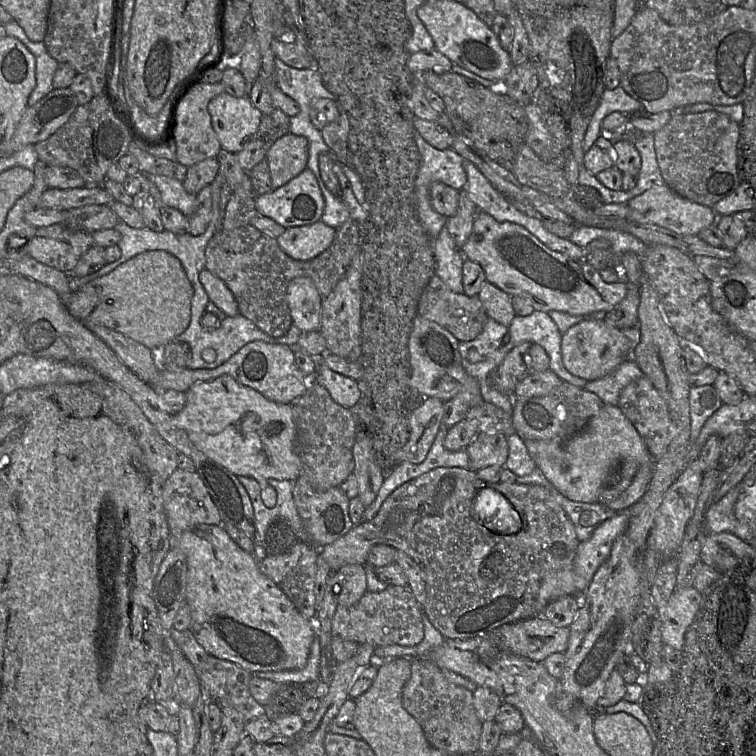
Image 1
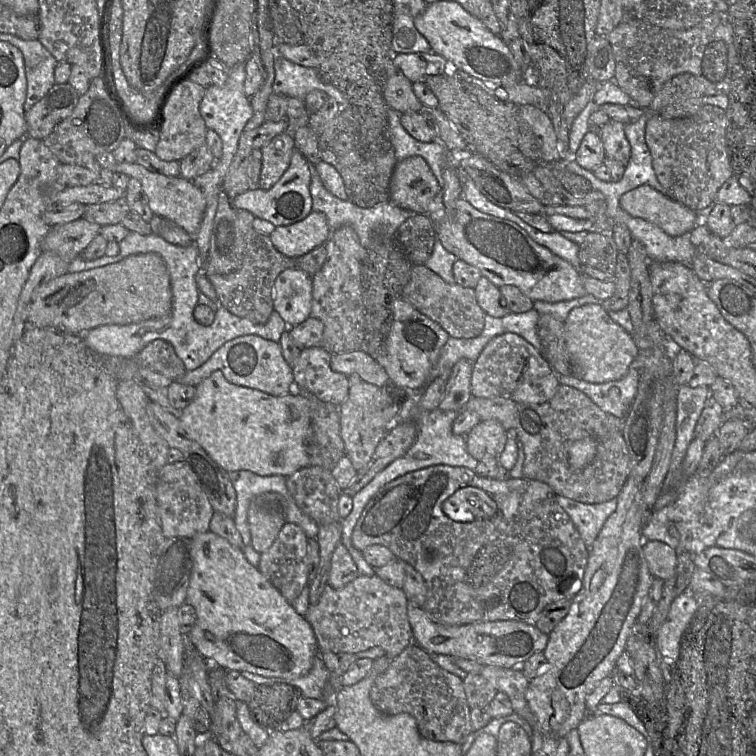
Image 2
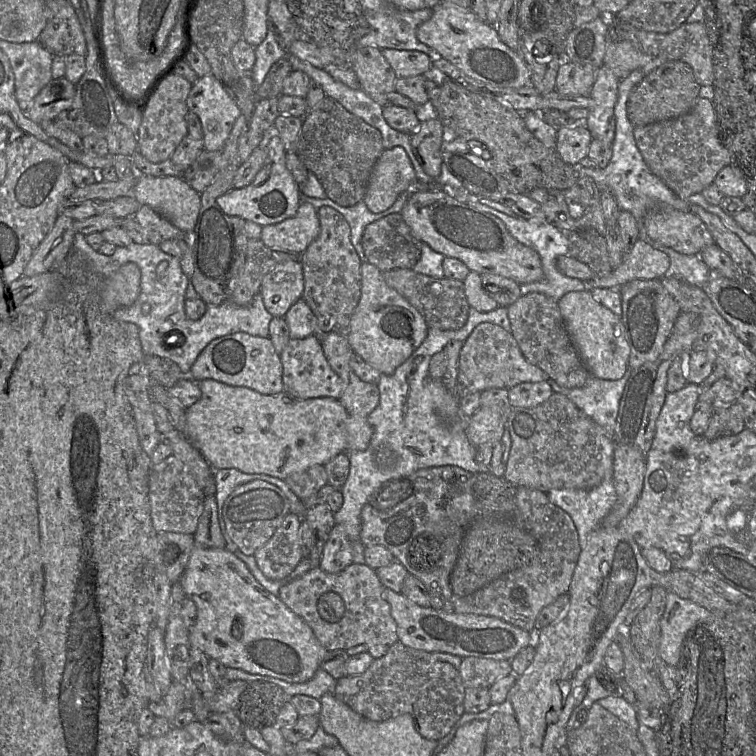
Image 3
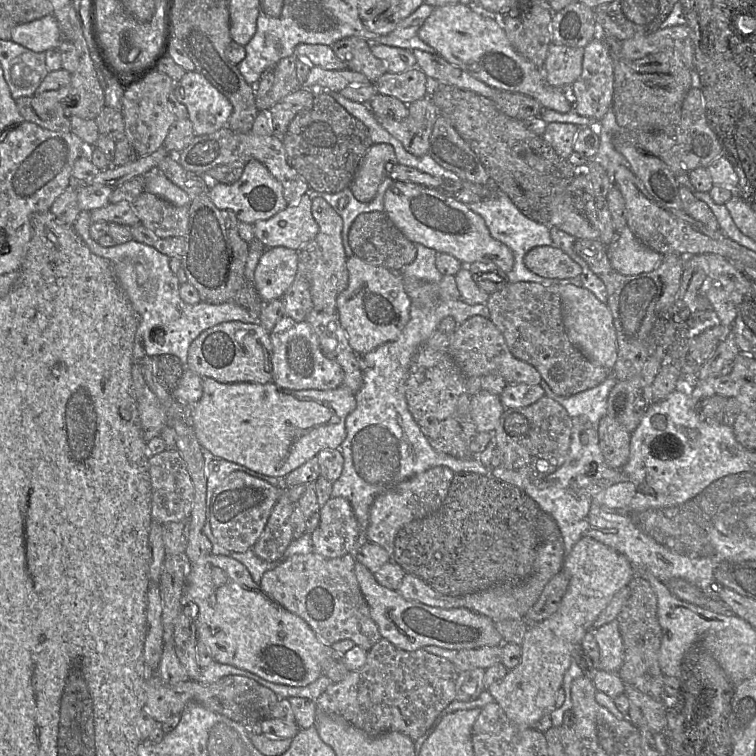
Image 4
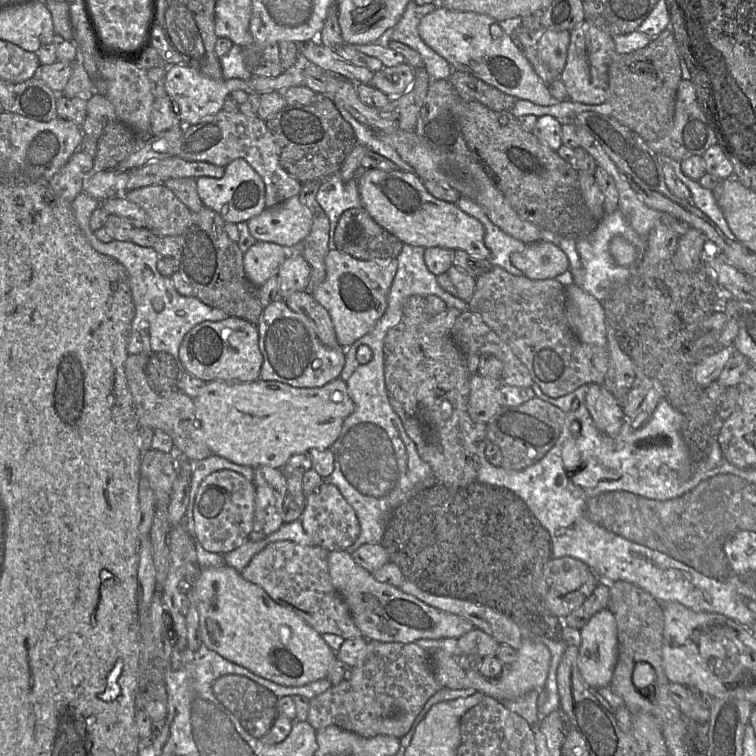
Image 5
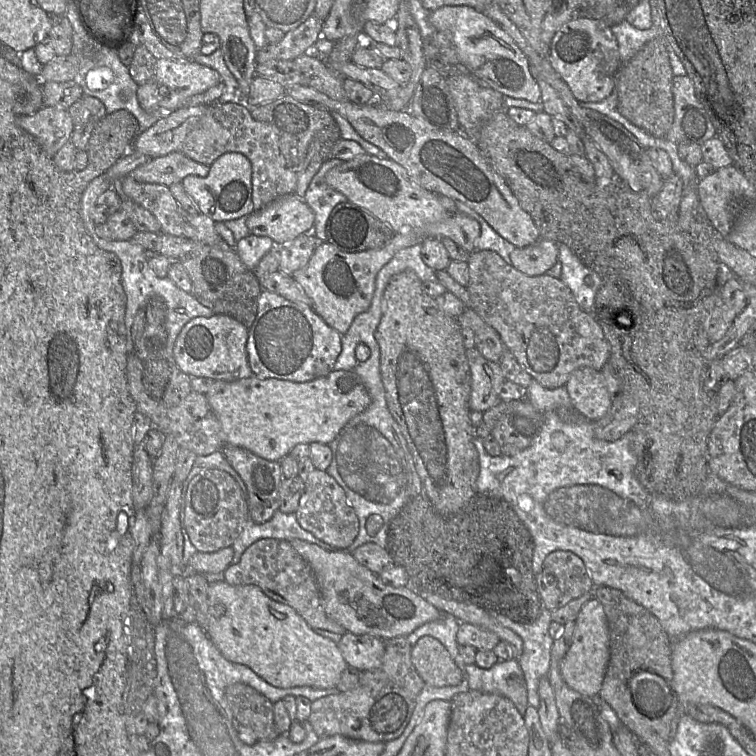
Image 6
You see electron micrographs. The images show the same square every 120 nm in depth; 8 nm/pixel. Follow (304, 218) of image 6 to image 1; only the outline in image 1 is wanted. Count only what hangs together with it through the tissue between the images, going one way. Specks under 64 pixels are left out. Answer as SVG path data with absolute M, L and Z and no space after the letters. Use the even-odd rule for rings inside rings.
M318 221L314 224L289 227L276 238L281 250L294 260L310 260L332 243L336 229Z

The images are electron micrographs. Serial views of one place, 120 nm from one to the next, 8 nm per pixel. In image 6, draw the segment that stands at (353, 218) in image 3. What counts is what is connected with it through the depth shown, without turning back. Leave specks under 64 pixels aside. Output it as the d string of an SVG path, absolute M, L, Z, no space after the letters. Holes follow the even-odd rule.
M330 158L324 162L310 182L303 198L315 216L312 234L321 242L325 242L325 226L331 211L338 204L347 202L347 198L326 185L324 179L328 171L342 162L337 158Z

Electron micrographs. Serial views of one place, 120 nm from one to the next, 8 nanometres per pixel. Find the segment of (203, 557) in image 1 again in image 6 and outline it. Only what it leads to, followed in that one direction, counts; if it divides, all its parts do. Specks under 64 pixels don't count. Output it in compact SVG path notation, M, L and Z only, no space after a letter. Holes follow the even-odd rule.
M224 580L210 583L205 630L208 638L227 660L249 667L275 687L334 688L347 667L335 642L316 633L292 607L269 598L255 585L232 585Z

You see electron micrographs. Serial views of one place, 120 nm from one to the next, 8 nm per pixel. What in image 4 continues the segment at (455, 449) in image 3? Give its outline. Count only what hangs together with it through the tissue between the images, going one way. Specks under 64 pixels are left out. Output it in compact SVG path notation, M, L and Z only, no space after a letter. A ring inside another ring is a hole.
M443 300L432 307L411 302L410 320L401 336L364 355L368 369L363 372L362 388L355 394L356 408L346 419L346 438L340 447L344 458L343 471L332 485L333 497L349 501L359 524L358 539L349 553L353 557L369 542L367 529L373 502L389 488L437 466L448 467L455 474L479 472L479 466L491 469L491 458L497 449L494 440L480 454L468 459L438 452L414 420L406 400L406 383L420 347L445 317L452 317L458 326L472 316L489 319L489 310L485 304L470 305L462 300Z

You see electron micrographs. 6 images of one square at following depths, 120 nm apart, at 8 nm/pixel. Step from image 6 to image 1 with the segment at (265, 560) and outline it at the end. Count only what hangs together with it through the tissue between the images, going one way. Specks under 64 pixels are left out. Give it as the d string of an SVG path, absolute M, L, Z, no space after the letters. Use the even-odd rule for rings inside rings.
M388 585L380 592L367 591L356 604L337 606L332 619L331 634L359 645L367 643L375 647L391 644L413 646L424 636L422 607L407 586Z

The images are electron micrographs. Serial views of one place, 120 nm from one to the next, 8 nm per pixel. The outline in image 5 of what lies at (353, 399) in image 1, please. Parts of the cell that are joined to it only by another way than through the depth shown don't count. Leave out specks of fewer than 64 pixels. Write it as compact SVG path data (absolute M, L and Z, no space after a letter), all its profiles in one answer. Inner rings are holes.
M283 300L270 303L262 310L256 325L259 348L263 355L260 379L278 381L296 388L320 388L339 379L345 365L345 349L324 345L317 336L313 323L295 313Z

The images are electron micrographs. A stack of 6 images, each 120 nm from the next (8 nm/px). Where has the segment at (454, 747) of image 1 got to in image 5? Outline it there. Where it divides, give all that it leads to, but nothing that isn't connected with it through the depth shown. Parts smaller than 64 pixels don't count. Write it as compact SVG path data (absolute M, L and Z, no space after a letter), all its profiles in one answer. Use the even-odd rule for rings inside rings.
M368 640L366 657L361 664L352 668L350 677L310 700L307 722L316 732L328 726L336 726L363 738L393 736L401 739L409 732L426 702L440 689L430 665L428 652L415 643Z

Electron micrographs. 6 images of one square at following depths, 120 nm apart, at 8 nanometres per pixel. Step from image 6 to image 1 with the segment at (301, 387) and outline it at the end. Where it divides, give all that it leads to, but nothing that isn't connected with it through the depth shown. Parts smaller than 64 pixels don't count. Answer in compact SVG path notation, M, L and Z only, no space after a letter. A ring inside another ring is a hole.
M229 375L194 384L185 393L186 404L175 415L176 423L209 458L234 475L254 478L265 487L269 487L268 479L294 482L300 476L301 461L296 452L296 425L290 404L273 402Z

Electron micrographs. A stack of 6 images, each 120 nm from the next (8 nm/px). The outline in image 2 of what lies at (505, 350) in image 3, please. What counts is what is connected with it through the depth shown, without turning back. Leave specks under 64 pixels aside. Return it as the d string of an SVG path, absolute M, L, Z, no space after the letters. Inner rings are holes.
M505 333L494 337L472 364L472 397L510 397L522 383L554 372L551 365L532 344L517 334Z

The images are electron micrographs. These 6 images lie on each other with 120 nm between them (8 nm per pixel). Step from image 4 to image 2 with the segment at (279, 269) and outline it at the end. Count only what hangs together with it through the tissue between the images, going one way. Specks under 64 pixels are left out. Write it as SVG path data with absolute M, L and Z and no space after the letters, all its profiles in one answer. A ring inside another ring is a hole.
M297 269L281 272L273 286L274 311L288 326L295 326L311 316L312 276Z

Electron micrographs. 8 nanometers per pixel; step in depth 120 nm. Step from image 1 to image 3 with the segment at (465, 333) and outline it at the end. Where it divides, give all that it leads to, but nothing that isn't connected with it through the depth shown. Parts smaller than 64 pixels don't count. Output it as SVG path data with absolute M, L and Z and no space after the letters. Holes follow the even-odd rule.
M395 269L384 272L389 287L404 297L424 317L427 325L440 330L459 330L468 319L470 305L465 295L463 281L449 278L433 278L416 273L412 269Z

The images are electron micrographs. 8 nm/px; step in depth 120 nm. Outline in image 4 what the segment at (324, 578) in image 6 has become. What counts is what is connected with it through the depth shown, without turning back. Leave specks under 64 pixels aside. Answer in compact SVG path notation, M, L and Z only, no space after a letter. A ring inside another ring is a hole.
M356 561L355 575L369 606L382 639L404 651L438 646L450 650L475 649L483 646L502 646L504 643L494 621L467 608L437 608L405 599L397 590L380 585L369 569Z

